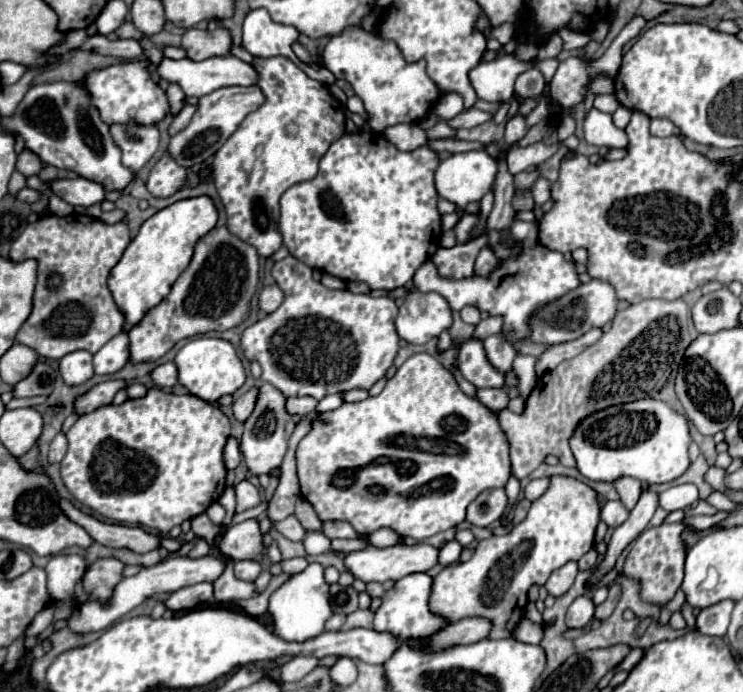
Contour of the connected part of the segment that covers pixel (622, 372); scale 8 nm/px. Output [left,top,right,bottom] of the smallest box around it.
[499,299,691,479]

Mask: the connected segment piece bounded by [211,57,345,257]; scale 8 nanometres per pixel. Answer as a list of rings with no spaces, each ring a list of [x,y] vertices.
[[[269,57],[253,59],[253,69],[257,71],[257,87],[265,95],[265,103],[249,113],[239,129],[223,143],[223,147],[215,153],[211,163],[213,183],[221,197],[229,233],[237,235],[245,243],[253,245],[261,257],[269,257],[281,247],[281,233],[277,231],[279,219],[279,197],[295,183],[313,179],[317,175],[319,159],[325,155],[329,145],[337,141],[345,133],[345,115],[343,107],[337,99],[329,95],[329,89],[307,77],[305,71],[287,57]]]

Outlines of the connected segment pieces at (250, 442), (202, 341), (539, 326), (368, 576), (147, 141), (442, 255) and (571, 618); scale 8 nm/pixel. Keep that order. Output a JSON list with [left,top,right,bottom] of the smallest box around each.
[[239,383,295,475],[173,337,245,403],[529,279,617,345],[343,543,437,583],[109,121,159,173],[431,235,487,279],[567,595,595,629]]

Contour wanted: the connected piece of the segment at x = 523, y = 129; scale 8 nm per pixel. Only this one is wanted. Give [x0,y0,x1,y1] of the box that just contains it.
[505,117,527,147]

